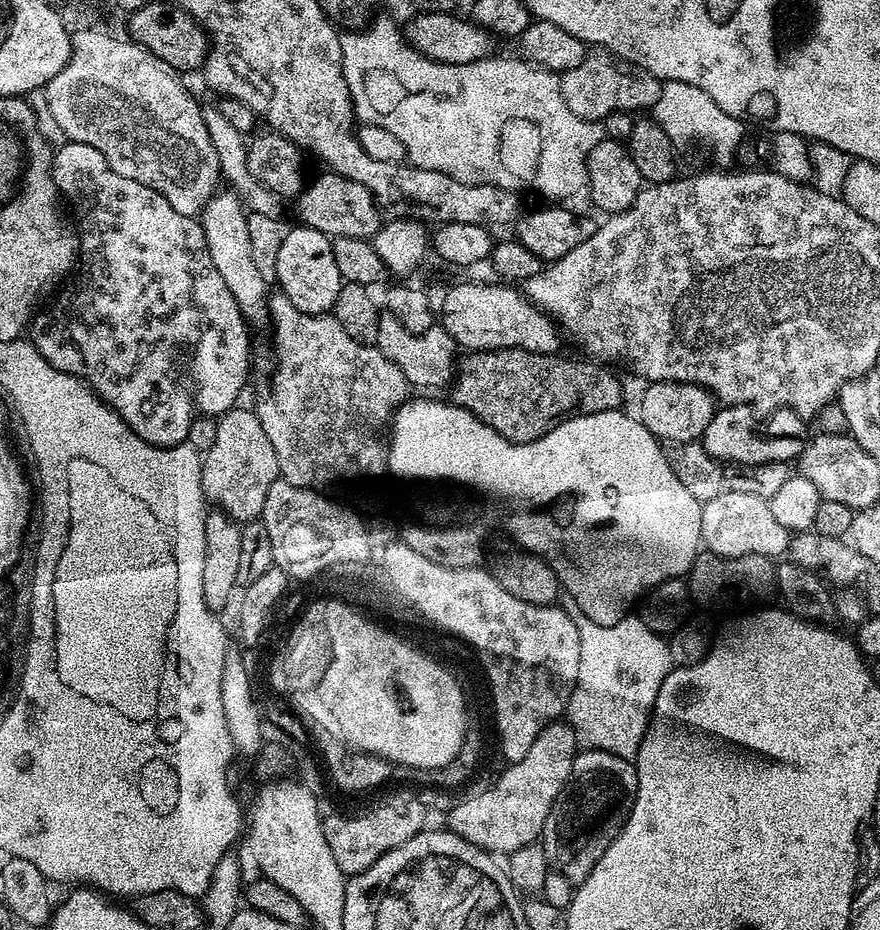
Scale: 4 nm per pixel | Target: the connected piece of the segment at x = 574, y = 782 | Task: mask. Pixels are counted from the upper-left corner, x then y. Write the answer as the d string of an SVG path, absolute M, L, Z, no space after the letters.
M577 751L570 766L568 785L560 791L554 806L550 810L550 818L546 818L542 843L546 850L546 858L551 871L566 874L573 886L578 886L598 866L598 858L606 854L610 842L624 828L628 821L628 812L632 809L632 799L636 796L638 778L633 761L623 760L609 752Z

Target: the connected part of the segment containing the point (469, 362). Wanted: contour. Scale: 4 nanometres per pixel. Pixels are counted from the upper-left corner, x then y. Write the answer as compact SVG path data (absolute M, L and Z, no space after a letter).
M499 348L485 352L469 351L468 356L459 361L450 385L451 403L464 408L484 424L489 424L502 438L511 444L525 444L547 434L551 428L557 428L569 416L589 416L595 412L615 412L624 400L624 388L620 380L611 372L611 367L591 359L571 360L565 354L531 352L521 348Z

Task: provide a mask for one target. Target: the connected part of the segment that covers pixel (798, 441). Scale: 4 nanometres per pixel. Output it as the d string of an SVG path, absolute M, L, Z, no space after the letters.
M730 404L721 407L710 418L702 443L715 460L724 464L757 464L758 462L792 462L802 454L805 437L791 436L788 432L764 432L761 417L749 405Z

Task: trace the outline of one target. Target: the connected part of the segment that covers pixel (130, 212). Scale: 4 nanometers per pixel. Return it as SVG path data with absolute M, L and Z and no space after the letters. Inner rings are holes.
M64 142L61 148L57 147L52 153L52 177L56 183L57 193L63 199L65 196L76 211L74 224L79 232L78 263L70 279L63 285L65 288L61 287L55 293L56 301L48 309L45 307L33 315L32 323L26 329L27 339L31 347L36 348L38 354L46 358L46 362L50 362L50 366L83 380L108 407L123 418L126 426L130 426L130 430L134 430L138 438L159 448L173 448L175 444L185 443L190 434L192 421L198 416L196 404L204 411L201 413L212 418L219 417L231 408L237 407L239 400L236 399L243 394L244 387L248 384L248 367L252 364L252 344L248 341L249 325L244 315L240 313L238 302L234 302L234 294L230 294L230 286L222 282L218 269L214 267L214 258L210 258L210 250L206 246L206 234L202 230L200 221L195 216L178 214L178 210L174 210L174 206L170 206L170 202L162 198L162 194L150 190L150 186L142 186L142 182L134 182L134 178L125 178L123 174L118 174L118 170L114 170L110 162L106 162L106 158L102 158L102 154L94 150L94 146ZM183 356L188 356L188 365L184 368L185 377L180 376L179 372L180 359Z

